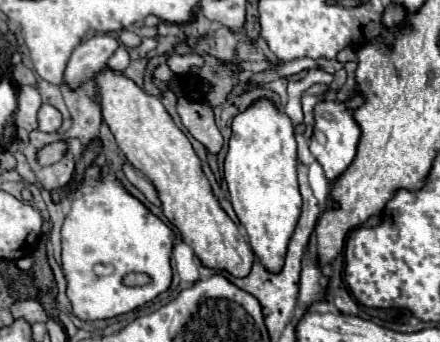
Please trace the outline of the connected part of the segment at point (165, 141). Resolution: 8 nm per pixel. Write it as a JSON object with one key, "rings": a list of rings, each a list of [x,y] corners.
{"rings":[[[110,69],[98,71],[94,81],[100,93],[102,117],[110,125],[120,151],[126,155],[130,165],[154,185],[162,203],[162,213],[180,231],[182,241],[192,247],[204,267],[228,271],[232,277],[248,275],[256,257],[238,225],[220,207],[202,171],[198,155],[186,135],[176,127],[162,101],[148,95],[122,73]]]}

